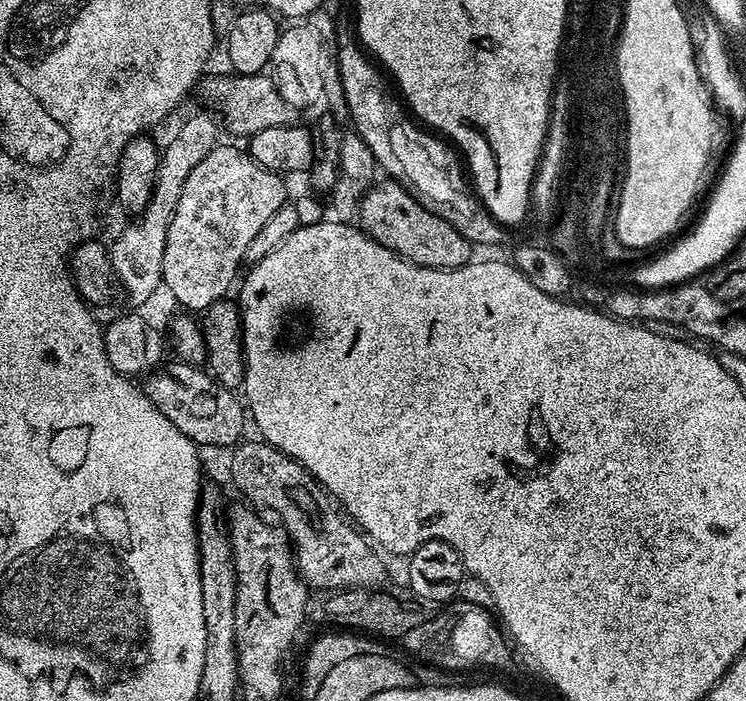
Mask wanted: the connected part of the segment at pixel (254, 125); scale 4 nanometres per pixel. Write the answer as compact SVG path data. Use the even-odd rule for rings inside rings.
M227 74L228 76L205 75L199 81L200 96L205 100L207 107L218 114L223 127L228 128L236 136L251 138L258 134L258 130L270 130L270 126L286 126L293 123L298 116L297 109L286 104L285 99L278 94L274 82L267 74L254 76L241 76Z

